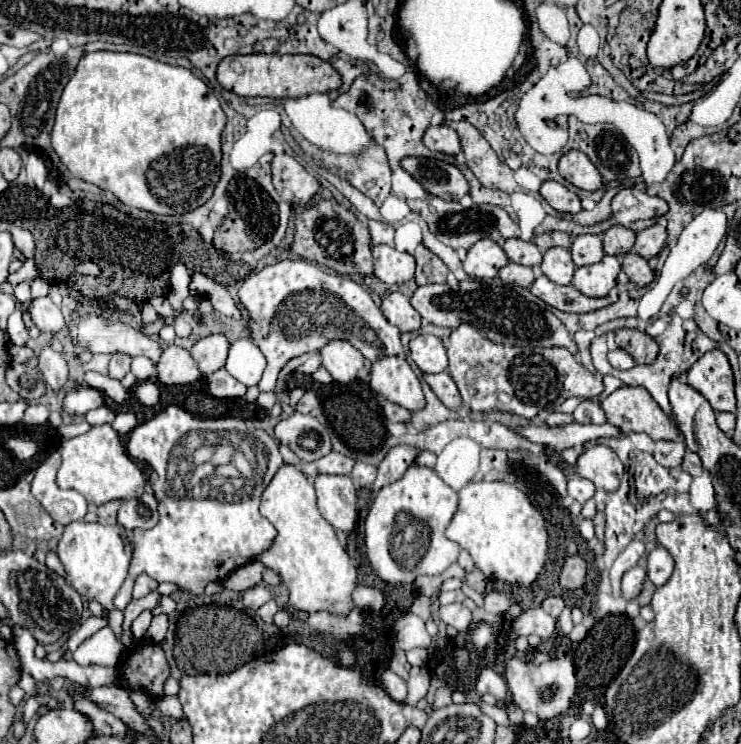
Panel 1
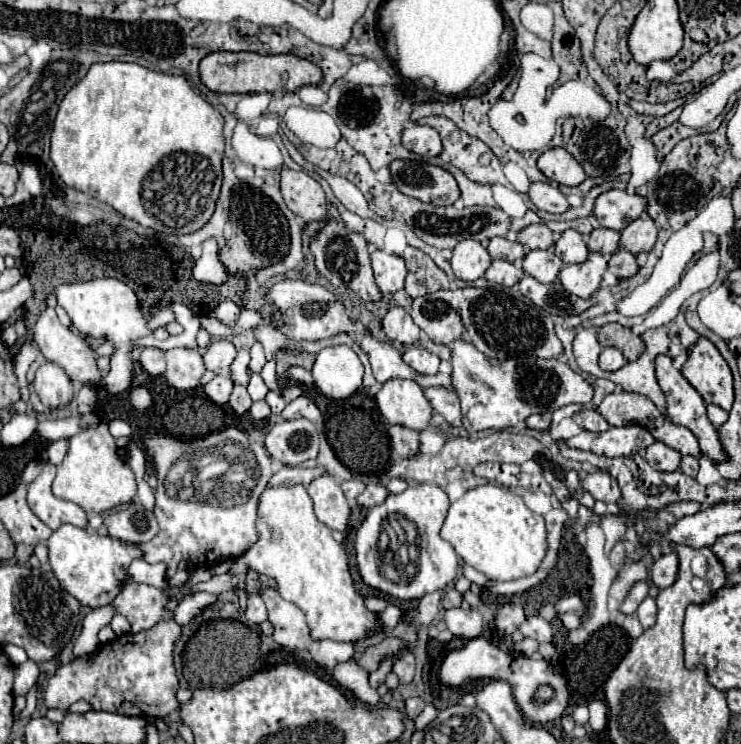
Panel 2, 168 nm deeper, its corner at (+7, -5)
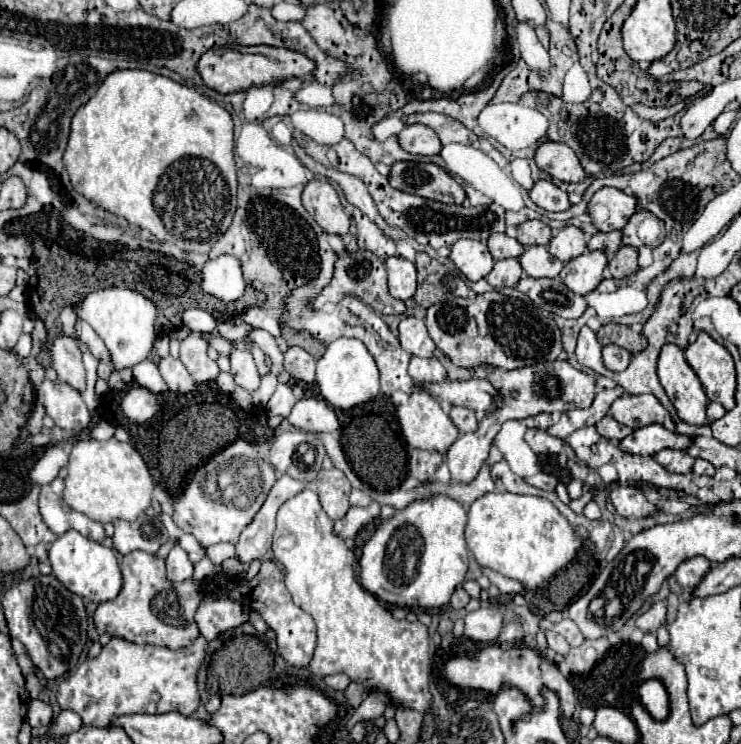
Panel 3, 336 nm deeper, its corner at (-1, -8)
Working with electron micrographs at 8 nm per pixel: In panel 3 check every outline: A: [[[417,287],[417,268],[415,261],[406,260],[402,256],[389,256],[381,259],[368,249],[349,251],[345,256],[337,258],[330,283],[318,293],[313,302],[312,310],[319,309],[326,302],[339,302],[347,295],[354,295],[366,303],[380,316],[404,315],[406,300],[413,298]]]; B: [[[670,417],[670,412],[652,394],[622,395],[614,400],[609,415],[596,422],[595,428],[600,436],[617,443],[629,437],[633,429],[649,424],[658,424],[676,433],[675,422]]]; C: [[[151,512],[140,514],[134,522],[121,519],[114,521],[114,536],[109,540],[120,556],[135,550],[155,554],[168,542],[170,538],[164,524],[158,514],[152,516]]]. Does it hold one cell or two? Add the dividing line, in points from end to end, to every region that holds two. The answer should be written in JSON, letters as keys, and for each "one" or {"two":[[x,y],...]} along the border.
{"A":{"two":[[383,259],[387,289],[392,296],[404,301]]},"B":{"two":[[608,415],[611,415],[618,422],[633,428]]},"C":"one"}

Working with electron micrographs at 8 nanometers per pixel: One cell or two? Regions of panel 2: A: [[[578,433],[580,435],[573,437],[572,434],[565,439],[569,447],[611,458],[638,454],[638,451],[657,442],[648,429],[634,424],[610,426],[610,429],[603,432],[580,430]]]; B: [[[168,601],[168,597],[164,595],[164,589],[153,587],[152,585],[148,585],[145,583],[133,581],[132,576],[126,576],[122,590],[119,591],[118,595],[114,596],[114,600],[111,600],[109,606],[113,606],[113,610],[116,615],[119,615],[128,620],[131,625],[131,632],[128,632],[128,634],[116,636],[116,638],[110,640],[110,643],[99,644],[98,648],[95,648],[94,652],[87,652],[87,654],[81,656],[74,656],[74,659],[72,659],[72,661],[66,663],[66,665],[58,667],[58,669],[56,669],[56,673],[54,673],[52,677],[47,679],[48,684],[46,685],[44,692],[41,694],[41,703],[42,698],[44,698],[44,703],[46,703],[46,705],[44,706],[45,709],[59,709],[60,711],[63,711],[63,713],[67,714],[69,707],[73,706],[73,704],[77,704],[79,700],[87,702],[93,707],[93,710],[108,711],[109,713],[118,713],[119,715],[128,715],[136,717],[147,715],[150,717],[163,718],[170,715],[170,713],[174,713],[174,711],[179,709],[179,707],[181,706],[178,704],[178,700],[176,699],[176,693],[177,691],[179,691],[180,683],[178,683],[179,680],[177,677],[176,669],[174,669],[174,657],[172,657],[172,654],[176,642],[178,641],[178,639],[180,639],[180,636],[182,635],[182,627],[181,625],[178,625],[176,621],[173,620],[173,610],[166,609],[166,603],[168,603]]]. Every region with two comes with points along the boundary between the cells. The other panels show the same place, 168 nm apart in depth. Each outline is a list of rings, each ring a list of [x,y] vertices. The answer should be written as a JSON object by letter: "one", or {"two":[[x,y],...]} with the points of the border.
{"A":"one","B":{"two":[[172,620],[161,621],[146,630],[131,633]]}}

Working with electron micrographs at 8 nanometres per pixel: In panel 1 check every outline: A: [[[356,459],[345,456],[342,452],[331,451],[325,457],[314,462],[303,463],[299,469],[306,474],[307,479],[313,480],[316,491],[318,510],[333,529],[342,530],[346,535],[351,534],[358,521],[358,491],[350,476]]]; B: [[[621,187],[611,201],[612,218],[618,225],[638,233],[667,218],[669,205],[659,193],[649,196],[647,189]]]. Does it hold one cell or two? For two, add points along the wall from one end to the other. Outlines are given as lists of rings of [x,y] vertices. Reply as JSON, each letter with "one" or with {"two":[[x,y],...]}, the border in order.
{"A":{"two":[[349,475],[318,474],[313,480]]},"B":"one"}

